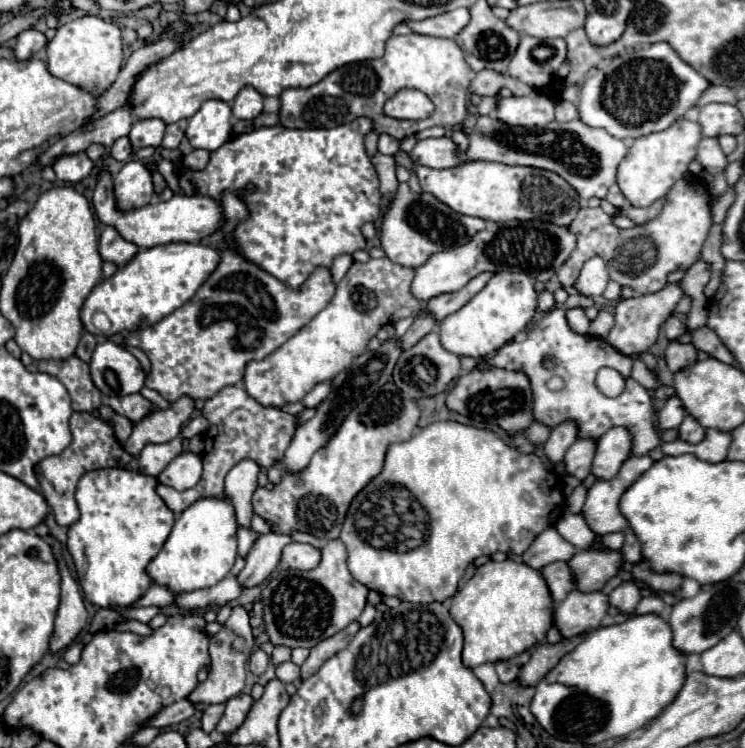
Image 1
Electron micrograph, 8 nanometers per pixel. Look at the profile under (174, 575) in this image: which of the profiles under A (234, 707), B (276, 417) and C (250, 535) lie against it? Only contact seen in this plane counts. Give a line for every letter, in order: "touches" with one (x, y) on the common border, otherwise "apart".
A: apart
B: touches (198, 499)
C: touches (237, 541)

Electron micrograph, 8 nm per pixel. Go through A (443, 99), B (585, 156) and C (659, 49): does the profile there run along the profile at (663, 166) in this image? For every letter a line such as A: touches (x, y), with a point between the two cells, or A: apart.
A: apart
B: touches (621, 161)
C: touches (660, 130)

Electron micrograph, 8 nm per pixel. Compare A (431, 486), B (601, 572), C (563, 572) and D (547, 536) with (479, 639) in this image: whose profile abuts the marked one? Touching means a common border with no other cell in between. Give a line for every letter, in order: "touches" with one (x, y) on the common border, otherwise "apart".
A: touches (456, 592)
B: apart
C: touches (548, 587)
D: touches (530, 565)

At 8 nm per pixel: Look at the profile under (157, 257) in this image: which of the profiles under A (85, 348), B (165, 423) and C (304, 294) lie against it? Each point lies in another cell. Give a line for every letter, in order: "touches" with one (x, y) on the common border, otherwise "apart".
A: touches (92, 333)
B: apart
C: touches (183, 303)

